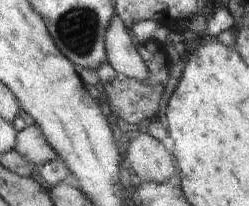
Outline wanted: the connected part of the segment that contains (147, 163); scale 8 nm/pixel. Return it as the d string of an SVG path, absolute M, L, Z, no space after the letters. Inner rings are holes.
M145 131L131 135L125 153L129 166L142 181L167 183L173 174L172 154L160 140Z

